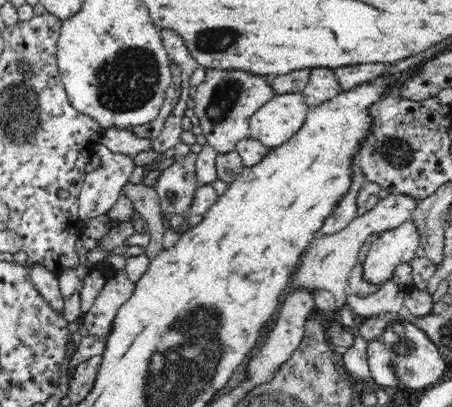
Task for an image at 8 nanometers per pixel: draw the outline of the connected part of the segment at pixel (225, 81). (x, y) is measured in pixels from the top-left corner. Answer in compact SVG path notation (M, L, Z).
M205 69L205 81L197 86L191 106L199 119L207 144L216 152L223 154L234 151L241 139L249 137L250 117L275 97L270 79L240 69Z

